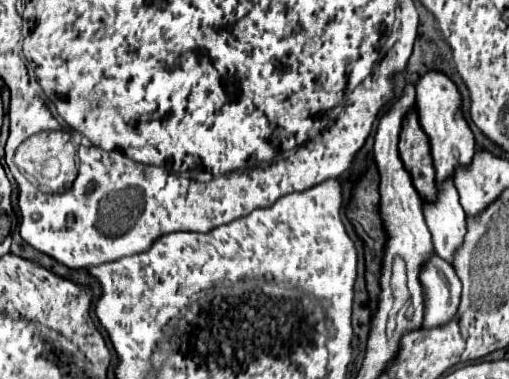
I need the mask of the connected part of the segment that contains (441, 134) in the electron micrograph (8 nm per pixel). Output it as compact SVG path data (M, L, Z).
M427 71L415 83L415 91L417 91L419 123L431 141L431 153L433 153L433 163L435 163L435 171L437 171L437 181L443 181L445 177L453 175L453 169L457 165L471 163L473 153L475 153L475 139L473 139L469 123L463 115L463 99L461 99L457 85L441 71Z

